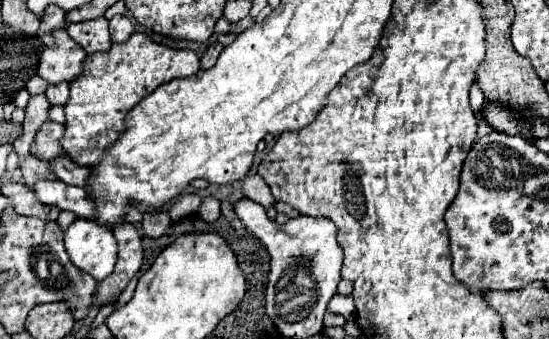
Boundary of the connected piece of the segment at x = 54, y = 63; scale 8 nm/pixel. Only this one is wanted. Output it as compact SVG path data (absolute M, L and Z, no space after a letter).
M55 30L55 46L45 48L39 60L37 74L45 78L49 84L59 84L59 82L73 82L81 72L85 64L85 50L69 38L67 30Z

